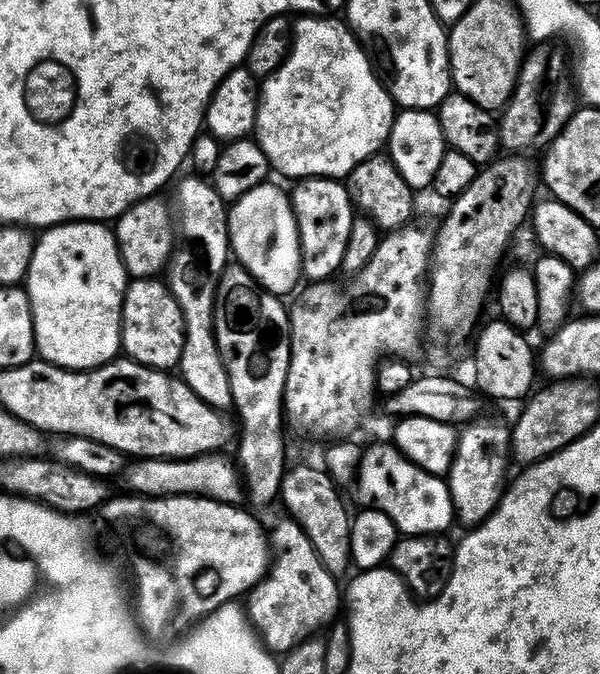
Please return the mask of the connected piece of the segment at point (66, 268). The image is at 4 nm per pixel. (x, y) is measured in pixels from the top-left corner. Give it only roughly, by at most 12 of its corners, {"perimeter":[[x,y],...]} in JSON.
{"perimeter":[[100,222],[47,229],[26,291],[36,351],[91,370],[122,352],[130,277]]}

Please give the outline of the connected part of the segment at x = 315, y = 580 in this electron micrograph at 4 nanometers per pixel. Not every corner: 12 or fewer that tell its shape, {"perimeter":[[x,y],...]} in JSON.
{"perimeter":[[296,521],[247,597],[265,648],[287,654],[342,608],[337,577]]}

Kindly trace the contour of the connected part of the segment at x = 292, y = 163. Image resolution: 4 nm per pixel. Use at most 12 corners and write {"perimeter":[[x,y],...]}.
{"perimeter":[[297,19],[255,139],[296,182],[387,149],[398,105],[347,23]]}

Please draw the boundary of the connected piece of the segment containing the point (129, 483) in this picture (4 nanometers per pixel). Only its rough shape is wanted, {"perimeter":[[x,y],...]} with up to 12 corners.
{"perimeter":[[224,454],[137,459],[122,472],[140,498],[232,498]]}

